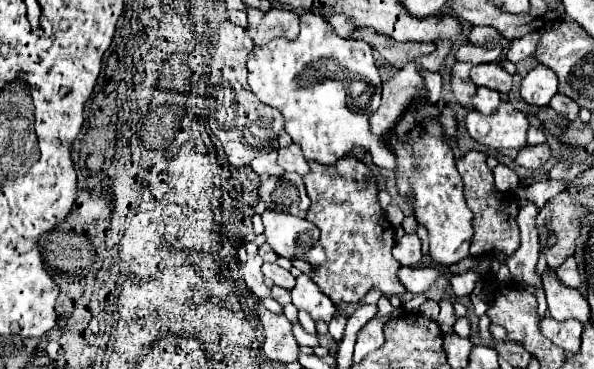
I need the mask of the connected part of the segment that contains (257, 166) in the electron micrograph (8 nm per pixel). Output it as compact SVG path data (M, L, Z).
M270 151L268 155L262 155L262 157L256 157L252 163L250 163L252 171L258 173L258 175L282 175L284 169L278 167L276 163L276 151Z

